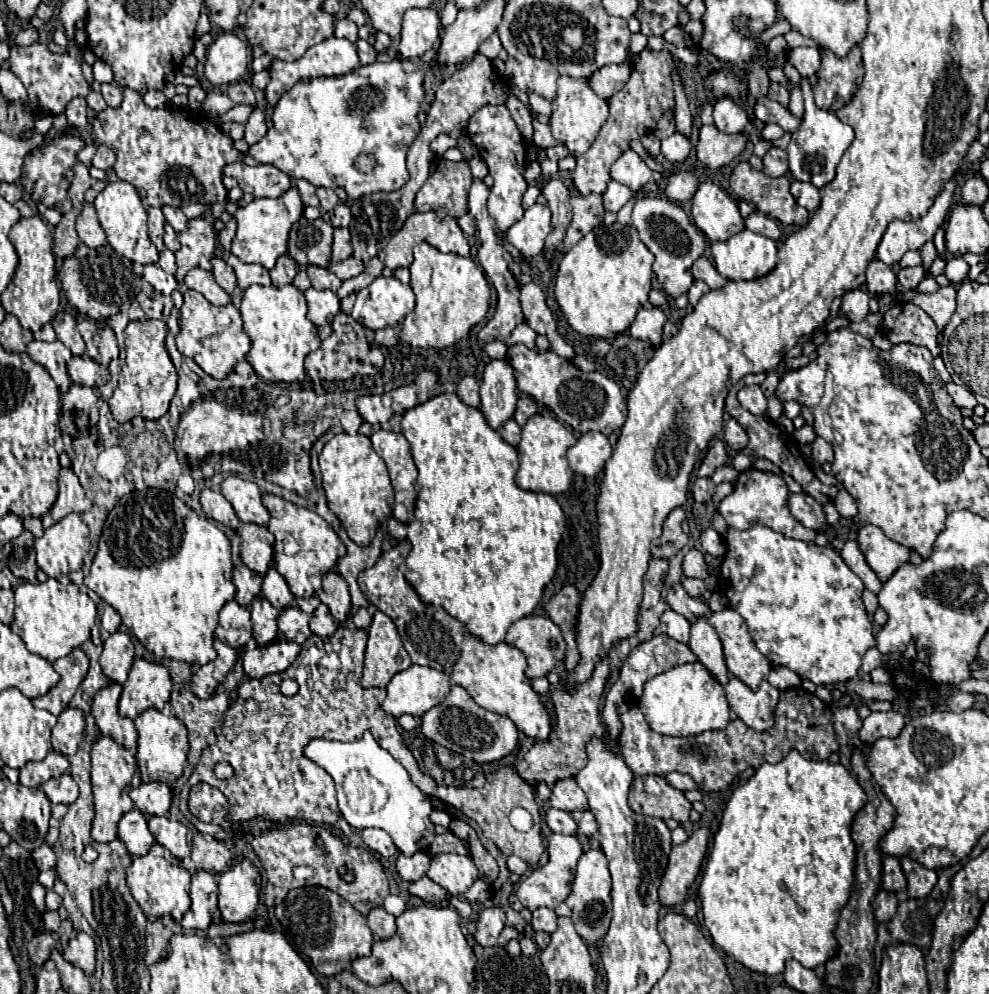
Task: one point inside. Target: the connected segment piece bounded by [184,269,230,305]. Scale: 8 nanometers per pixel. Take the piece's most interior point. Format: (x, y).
(202, 281)

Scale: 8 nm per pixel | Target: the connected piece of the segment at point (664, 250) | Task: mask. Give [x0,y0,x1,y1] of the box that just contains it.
[632,197,706,297]

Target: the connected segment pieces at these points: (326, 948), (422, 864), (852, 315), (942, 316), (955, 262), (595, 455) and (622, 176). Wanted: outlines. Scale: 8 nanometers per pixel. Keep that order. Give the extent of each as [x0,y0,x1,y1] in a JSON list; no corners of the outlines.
[[284,887,374,977],[396,851,430,881],[840,289,868,321],[902,285,956,333],[946,257,970,285],[568,431,612,477],[612,151,660,193]]

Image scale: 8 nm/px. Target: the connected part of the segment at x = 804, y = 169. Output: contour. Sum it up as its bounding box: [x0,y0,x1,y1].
[786,79,854,189]

